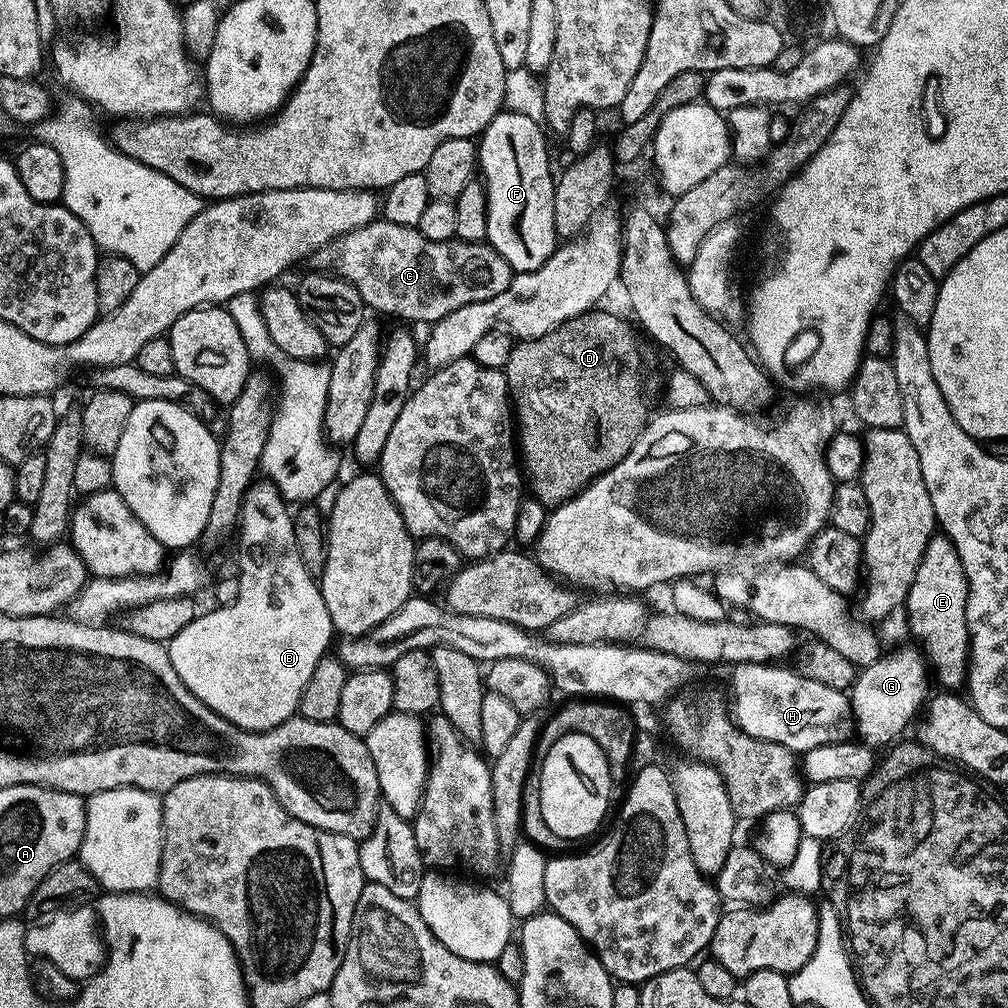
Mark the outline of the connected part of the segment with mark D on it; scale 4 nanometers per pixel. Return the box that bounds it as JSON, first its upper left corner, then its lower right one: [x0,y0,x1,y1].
[502,311,650,510]

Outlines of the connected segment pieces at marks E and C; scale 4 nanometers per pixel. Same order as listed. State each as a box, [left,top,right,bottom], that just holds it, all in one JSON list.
[[908,534,968,690],[308,218,514,326]]

